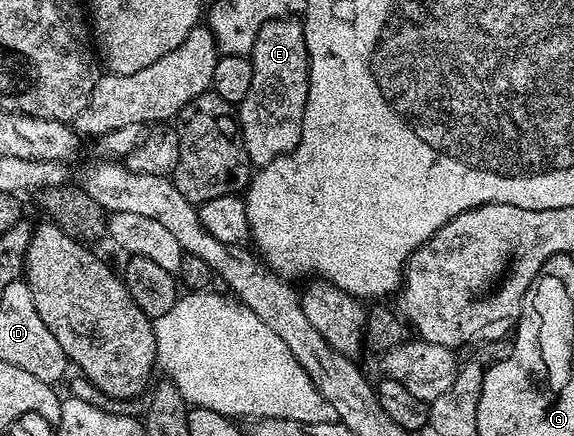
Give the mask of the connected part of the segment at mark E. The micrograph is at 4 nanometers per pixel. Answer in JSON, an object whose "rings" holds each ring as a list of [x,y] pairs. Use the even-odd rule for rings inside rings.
{"rings":[[[291,16],[268,21],[257,31],[250,60],[254,71],[254,83],[250,83],[250,92],[238,106],[238,116],[248,160],[253,166],[259,167],[268,165],[271,161],[280,161],[285,157],[298,144],[304,130],[304,112],[308,98],[308,52],[303,24]]]}

